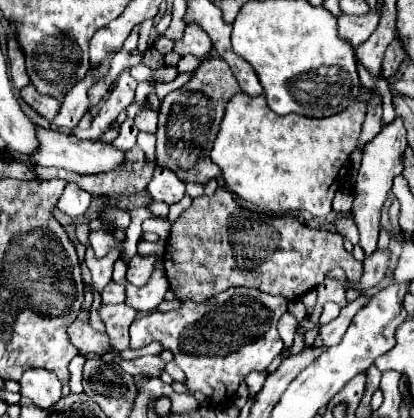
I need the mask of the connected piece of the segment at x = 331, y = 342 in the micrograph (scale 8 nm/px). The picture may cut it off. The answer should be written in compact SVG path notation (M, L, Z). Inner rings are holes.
M366 294L358 296L356 300L352 300L348 306L342 308L342 312L336 320L332 320L326 326L320 326L320 338L322 338L324 346L336 346L340 342L340 338L344 336L344 330L348 330L352 318L356 316L356 310L360 310L360 306L366 306L368 298L372 298L372 296L366 296Z

